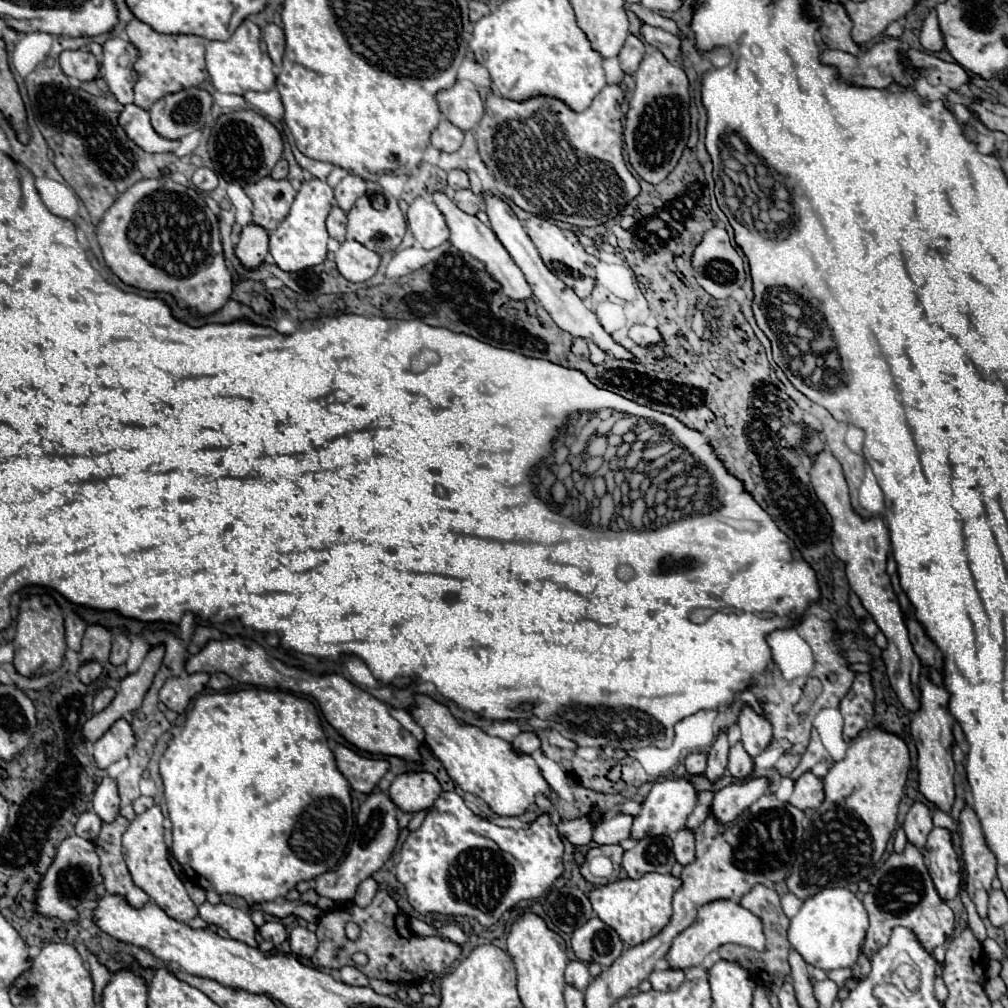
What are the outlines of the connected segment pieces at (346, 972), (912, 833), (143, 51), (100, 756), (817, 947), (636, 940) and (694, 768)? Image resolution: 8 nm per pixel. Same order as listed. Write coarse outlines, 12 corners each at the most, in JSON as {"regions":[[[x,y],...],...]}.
{"regions":[[[345,966],[339,976],[351,986],[369,986],[365,974],[355,966]],[[915,802],[905,816],[907,840],[923,848],[933,828],[931,808]],[[133,18],[135,106],[201,86],[205,42]],[[117,720],[95,744],[99,768],[135,746],[127,720]],[[823,888],[791,918],[789,942],[811,966],[857,962],[867,910]],[[643,874],[595,886],[597,916],[641,944],[671,918],[681,878]],[[689,754],[685,758],[689,774],[701,774],[707,768],[707,754]]]}

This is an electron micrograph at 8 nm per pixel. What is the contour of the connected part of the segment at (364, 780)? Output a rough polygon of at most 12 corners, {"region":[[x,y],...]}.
{"region":[[337,744],[335,760],[351,788],[369,794],[389,770]]}

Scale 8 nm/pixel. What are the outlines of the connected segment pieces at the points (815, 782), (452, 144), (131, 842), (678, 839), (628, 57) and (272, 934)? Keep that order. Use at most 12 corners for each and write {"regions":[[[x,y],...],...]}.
{"regions":[[[805,772],[789,798],[799,810],[819,808],[823,778]],[[443,118],[431,132],[431,144],[455,152],[463,132]],[[159,804],[123,834],[133,882],[171,918],[197,906],[169,864]],[[681,828],[673,836],[673,852],[679,864],[695,858],[695,834]],[[629,34],[619,64],[633,74],[645,54],[645,42]],[[267,920],[259,928],[263,940],[279,946],[287,932],[279,920]]]}

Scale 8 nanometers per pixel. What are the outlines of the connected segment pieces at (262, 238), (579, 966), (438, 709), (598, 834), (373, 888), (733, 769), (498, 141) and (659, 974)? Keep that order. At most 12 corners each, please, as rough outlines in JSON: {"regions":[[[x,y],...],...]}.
{"regions":[[[245,226],[235,256],[255,270],[267,256],[267,232]],[[571,960],[565,970],[567,984],[577,990],[589,986],[587,964]],[[415,694],[411,718],[463,792],[521,816],[551,790],[529,754]],[[615,814],[593,830],[595,844],[630,850],[631,814]],[[375,878],[359,884],[355,904],[367,906],[373,900],[379,884]],[[737,742],[729,752],[729,772],[747,778],[753,758]],[[621,84],[585,112],[489,92],[475,138],[497,190],[573,226],[641,192]],[[655,970],[649,982],[655,990],[677,990],[683,970]]]}

